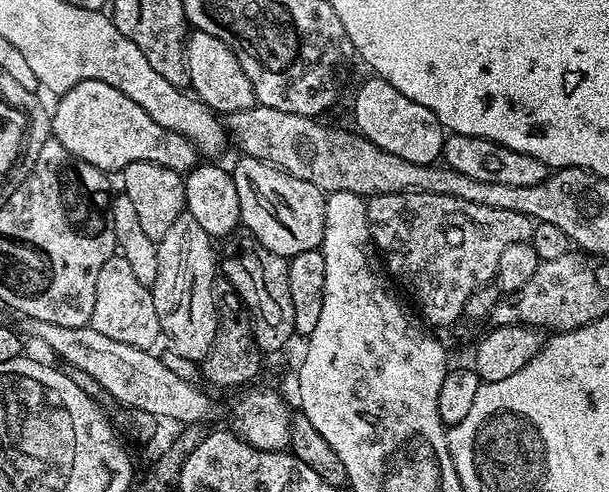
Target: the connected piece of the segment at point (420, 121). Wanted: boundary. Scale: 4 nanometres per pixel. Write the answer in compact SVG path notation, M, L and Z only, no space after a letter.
M370 76L370 79L355 92L354 122L358 125L357 133L376 148L418 165L435 165L441 159L442 146L448 137L440 120L436 120L436 116L428 112L424 104L408 100L404 92L396 92L392 84L377 76Z

